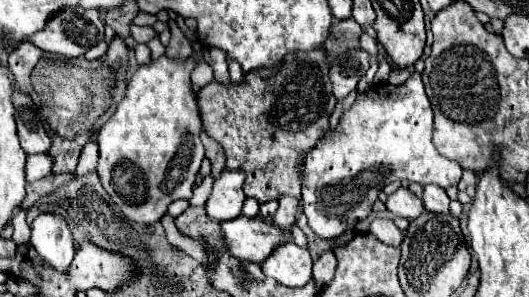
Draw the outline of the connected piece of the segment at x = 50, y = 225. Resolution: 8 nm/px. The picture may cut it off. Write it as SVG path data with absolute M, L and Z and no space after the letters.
M38 215L31 226L30 242L55 269L65 271L75 255L75 241L63 217Z

